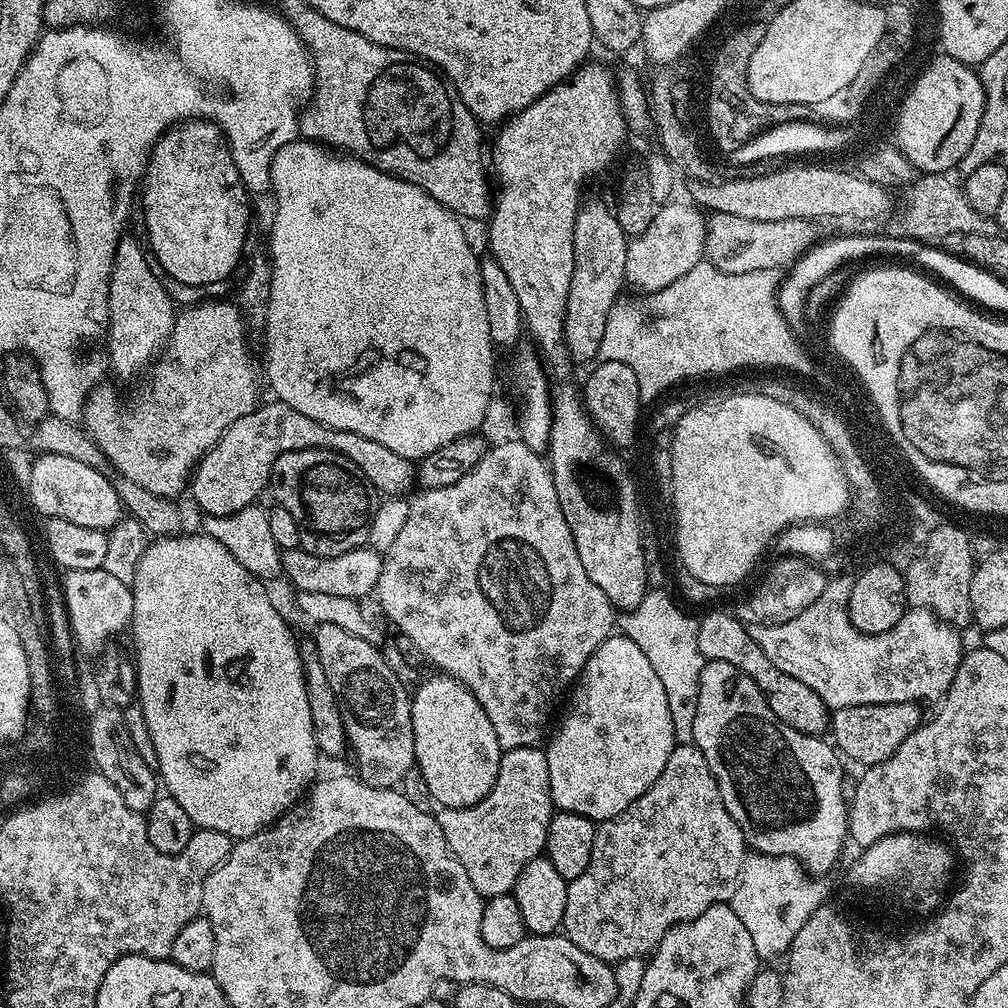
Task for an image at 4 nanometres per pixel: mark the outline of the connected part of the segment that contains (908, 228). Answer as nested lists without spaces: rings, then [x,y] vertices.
[[[924,174],[907,189],[904,196],[904,213],[900,216],[899,230],[905,237],[921,242],[942,242],[947,236],[963,238],[970,234],[995,236],[998,229],[995,219],[980,216],[965,199],[961,185],[951,184],[944,174]]]

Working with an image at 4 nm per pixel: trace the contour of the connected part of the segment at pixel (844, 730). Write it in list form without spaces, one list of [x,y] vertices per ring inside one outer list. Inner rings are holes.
[[[894,702],[893,704],[863,704],[862,706],[846,706],[837,708],[830,716],[830,733],[832,740],[852,760],[857,760],[860,766],[877,764],[914,734],[914,730],[922,723],[920,704],[910,702]]]

